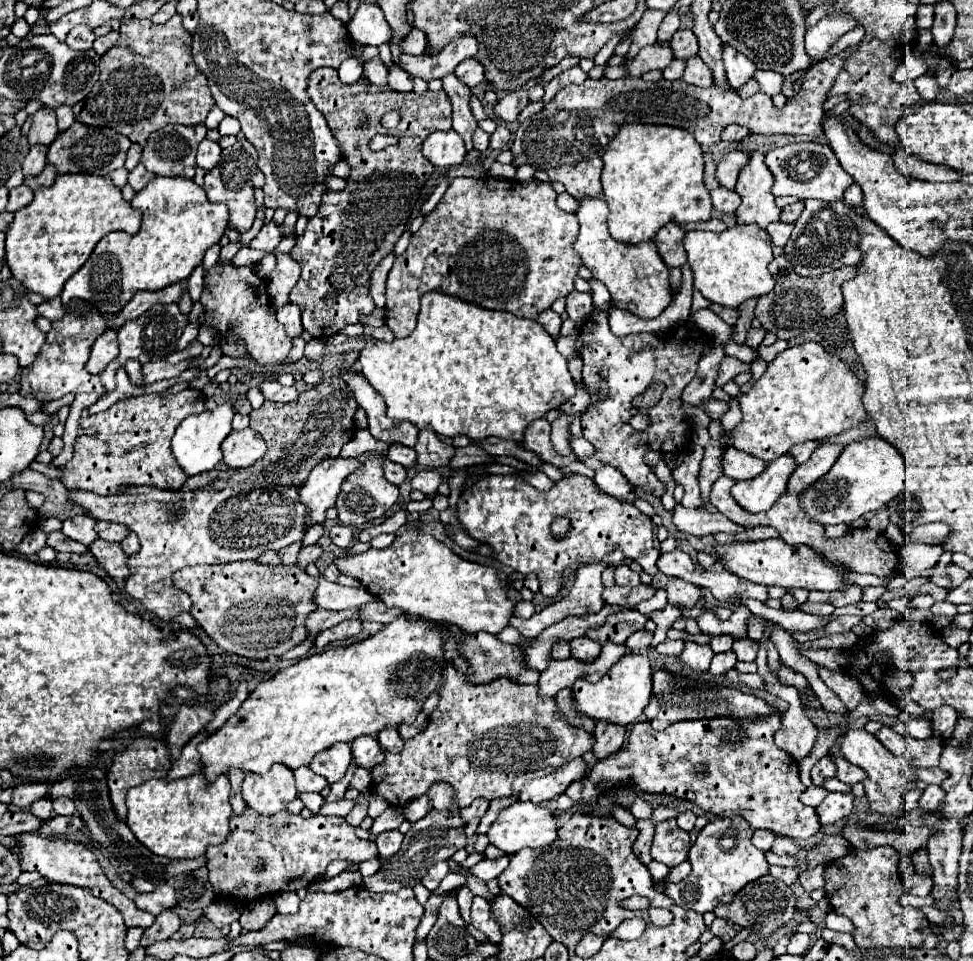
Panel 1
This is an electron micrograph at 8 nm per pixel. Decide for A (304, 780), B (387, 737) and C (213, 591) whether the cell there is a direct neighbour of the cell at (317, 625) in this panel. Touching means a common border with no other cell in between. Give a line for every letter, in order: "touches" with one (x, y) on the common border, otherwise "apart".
A: apart
B: apart
C: touches (306, 619)

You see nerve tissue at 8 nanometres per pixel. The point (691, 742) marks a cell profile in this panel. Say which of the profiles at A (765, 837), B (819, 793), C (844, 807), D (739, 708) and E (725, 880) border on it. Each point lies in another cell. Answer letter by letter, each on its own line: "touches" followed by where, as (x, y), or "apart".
A: touches (767, 829)
B: touches (803, 802)
C: touches (817, 817)
D: touches (710, 718)
E: touches (735, 816)

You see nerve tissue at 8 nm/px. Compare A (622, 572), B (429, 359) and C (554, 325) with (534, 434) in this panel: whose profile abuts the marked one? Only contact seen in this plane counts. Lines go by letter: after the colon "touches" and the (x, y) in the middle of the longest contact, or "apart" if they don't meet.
A: apart
B: touches (528, 425)
C: apart

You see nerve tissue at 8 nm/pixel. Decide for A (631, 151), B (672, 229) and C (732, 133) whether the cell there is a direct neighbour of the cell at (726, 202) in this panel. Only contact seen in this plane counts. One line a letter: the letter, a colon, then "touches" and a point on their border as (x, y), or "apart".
A: touches (710, 200)
B: apart
C: apart

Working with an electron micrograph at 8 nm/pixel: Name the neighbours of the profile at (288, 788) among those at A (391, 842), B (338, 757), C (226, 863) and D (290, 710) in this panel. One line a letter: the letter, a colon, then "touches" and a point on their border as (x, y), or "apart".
A: apart
B: apart
C: touches (263, 814)
D: touches (270, 767)

